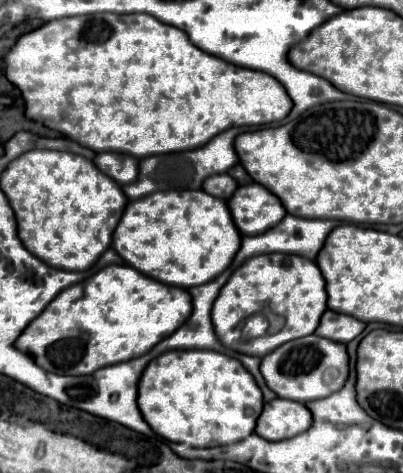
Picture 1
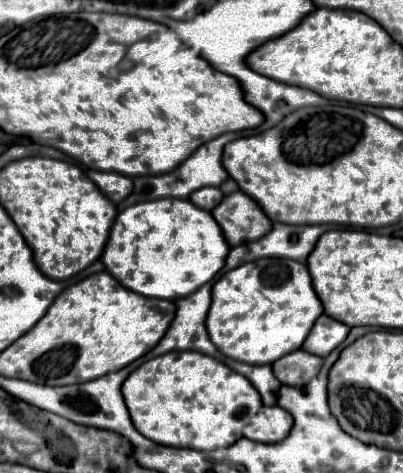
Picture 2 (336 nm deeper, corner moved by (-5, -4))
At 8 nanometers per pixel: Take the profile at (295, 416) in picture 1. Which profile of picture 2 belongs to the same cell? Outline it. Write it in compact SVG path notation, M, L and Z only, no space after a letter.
M263 406L245 426L243 436L261 443L281 442L293 426L293 418L281 406Z

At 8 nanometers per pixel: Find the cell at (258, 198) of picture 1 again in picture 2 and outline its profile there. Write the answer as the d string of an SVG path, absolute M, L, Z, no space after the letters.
M233 192L213 208L211 216L223 230L223 236L229 246L247 244L259 240L273 226L271 220L261 212L261 206L243 192Z

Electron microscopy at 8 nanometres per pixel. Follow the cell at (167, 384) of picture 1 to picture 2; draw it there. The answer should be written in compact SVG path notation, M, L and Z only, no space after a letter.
M169 352L147 360L127 376L121 392L129 408L129 416L143 436L163 446L191 450L217 450L235 444L243 436L243 428L263 406L261 396L257 396L257 390L249 380L245 380L245 376L201 352Z

